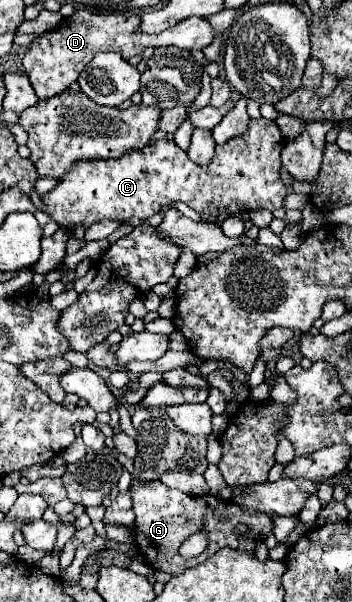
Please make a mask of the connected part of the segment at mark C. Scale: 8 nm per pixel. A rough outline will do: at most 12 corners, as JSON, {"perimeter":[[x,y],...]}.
{"perimeter":[[250,120],[208,166],[172,140],[80,160],[42,210],[70,230],[174,202],[282,208],[284,138]]}

